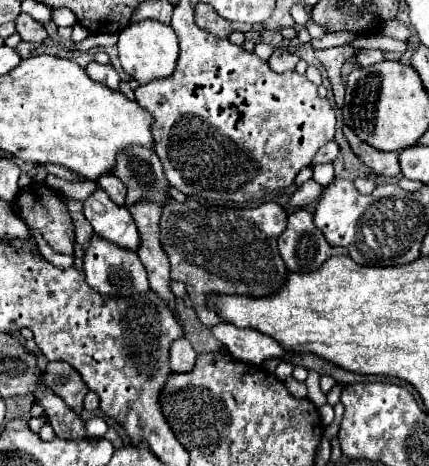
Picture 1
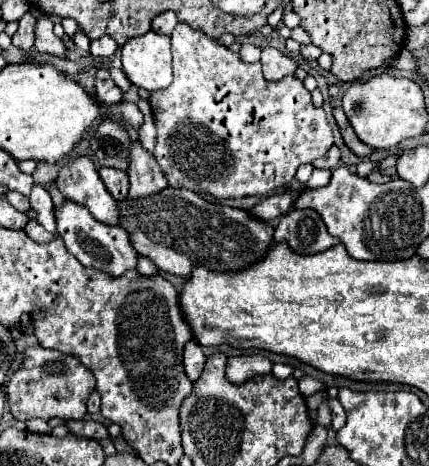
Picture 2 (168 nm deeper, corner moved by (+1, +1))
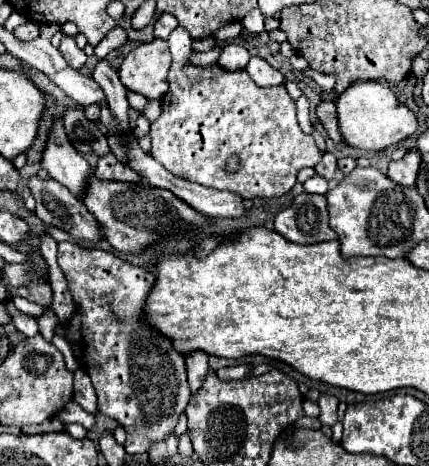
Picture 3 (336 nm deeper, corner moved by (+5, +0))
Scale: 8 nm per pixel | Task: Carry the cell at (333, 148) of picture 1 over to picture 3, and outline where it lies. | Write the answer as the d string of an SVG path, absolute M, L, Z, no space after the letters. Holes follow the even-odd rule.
M325 153L323 159L315 165L315 171L317 171L321 177L325 177L327 181L333 179L333 175L335 175L335 171L337 171L337 157L335 157L333 153Z

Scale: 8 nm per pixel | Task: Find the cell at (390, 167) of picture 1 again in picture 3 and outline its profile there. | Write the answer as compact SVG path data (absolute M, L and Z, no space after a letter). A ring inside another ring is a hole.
M321 101L317 105L317 111L315 111L319 123L325 127L327 135L335 141L335 143L343 143L343 137L337 129L337 111L335 111L335 103L333 101Z

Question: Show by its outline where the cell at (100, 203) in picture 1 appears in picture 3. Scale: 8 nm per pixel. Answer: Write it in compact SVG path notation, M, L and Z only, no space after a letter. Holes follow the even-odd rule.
M53 121L53 127L49 131L41 157L41 167L47 169L49 177L65 185L77 197L81 197L81 191L85 189L87 177L91 173L89 163L69 143L65 129L59 121Z

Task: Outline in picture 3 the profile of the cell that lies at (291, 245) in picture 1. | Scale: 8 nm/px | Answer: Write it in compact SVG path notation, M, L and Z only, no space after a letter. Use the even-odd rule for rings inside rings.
M297 195L293 205L277 215L275 231L299 245L337 239L337 233L329 227L325 195Z

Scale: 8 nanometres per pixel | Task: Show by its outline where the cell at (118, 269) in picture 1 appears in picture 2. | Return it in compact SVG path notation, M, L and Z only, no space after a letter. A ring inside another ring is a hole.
M69 200L65 202L65 206L61 210L55 210L55 220L57 220L59 236L65 240L65 246L69 248L69 252L75 258L79 258L79 262L83 266L89 266L93 270L101 270L101 272L111 274L115 278L125 274L127 270L137 268L139 254L137 254L137 250L133 250L133 246L129 246L129 236L125 234L125 230L97 222L89 214L89 210L85 210L83 206L79 206L75 202L69 202Z

